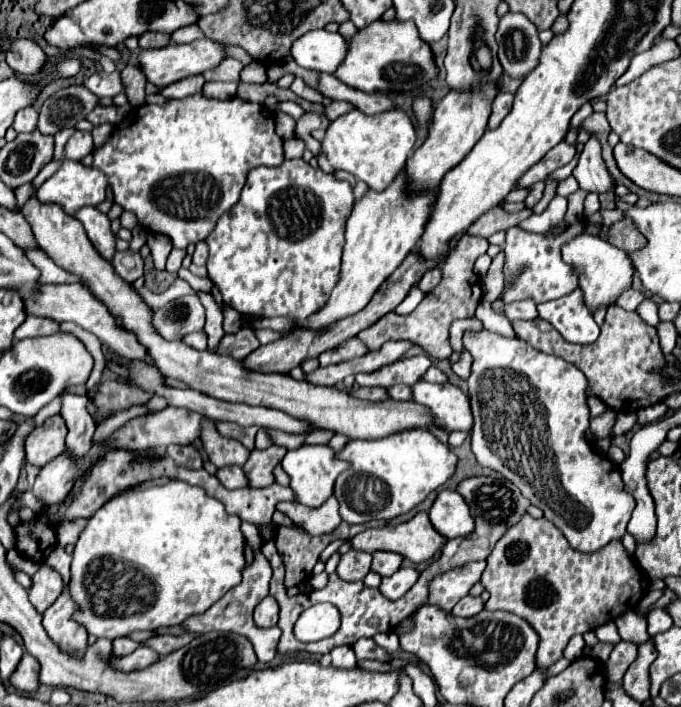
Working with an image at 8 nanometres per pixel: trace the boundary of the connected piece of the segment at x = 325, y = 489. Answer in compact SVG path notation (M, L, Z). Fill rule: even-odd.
M302 445L294 451L288 451L282 459L282 469L288 473L290 487L294 491L294 503L306 507L320 507L332 495L336 477L348 467L348 463L336 459L336 453L328 445Z

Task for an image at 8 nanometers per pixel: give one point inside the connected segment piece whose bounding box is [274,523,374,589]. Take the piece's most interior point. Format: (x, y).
(299, 551)

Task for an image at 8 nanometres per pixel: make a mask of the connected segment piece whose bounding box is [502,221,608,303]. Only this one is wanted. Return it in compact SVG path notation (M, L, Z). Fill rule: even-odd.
M580 221L576 225L572 225L570 229L566 229L562 235L556 237L546 237L546 235L534 235L534 233L526 233L518 227L512 227L506 231L506 245L504 245L504 253L506 253L506 267L504 267L504 275L506 279L512 279L516 273L520 273L518 277L514 277L512 285L506 287L504 291L504 301L512 303L512 301L520 301L520 299L534 299L536 303L544 303L544 301L552 301L558 299L562 295L568 295L570 291L578 289L578 277L574 267L566 265L560 257L560 247L562 243L566 243L568 239L572 239L574 235L578 235L580 231L586 233L594 233L602 239L606 239L606 231L608 227L600 227L600 225L592 225L586 221Z

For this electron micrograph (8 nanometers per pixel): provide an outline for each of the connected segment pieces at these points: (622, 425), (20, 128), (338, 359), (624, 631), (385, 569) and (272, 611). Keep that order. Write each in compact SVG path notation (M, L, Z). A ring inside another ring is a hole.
M624 411L617 412L616 421L612 428L612 436L625 434L636 424L636 420L637 415L634 411L630 411L630 413L624 413Z
M26 107L26 109L20 109L20 111L16 113L16 119L14 119L12 129L14 129L16 133L32 133L32 131L36 131L36 121L38 121L36 109Z
M352 337L348 341L344 341L342 345L338 345L336 349L324 351L318 359L320 359L320 367L328 367L332 363L342 363L342 361L350 361L354 357L362 357L368 353L368 347L364 347L364 343L360 343L358 337Z
M626 611L614 623L618 627L618 633L620 633L622 641L642 645L650 639L650 635L646 633L646 617L638 615L636 611Z
M378 551L378 553L374 553L372 571L376 571L382 577L390 577L392 573L396 573L400 569L400 563L402 563L402 555L388 553L388 551Z
M264 597L254 609L254 623L258 627L274 627L278 623L278 603L274 597Z

